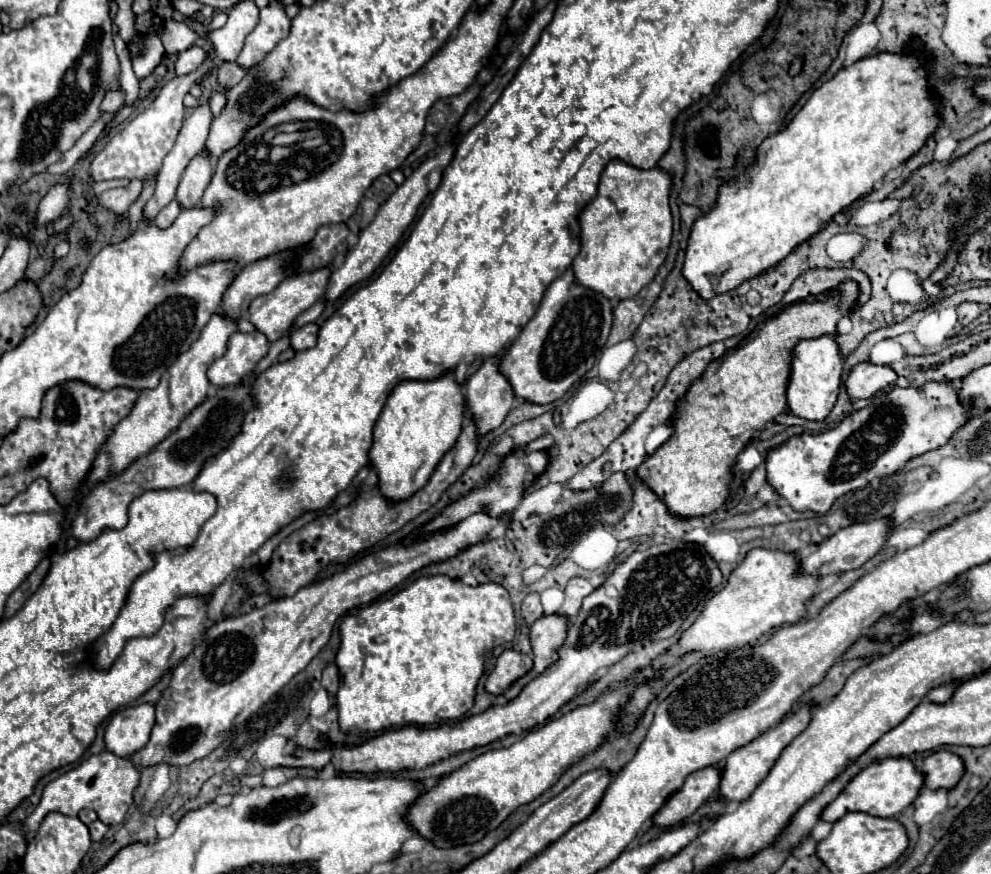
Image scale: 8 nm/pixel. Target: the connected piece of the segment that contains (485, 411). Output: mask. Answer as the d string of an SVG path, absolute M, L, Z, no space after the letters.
M488 358L480 370L468 380L464 390L466 412L472 416L478 436L496 430L512 408L514 392L498 370L500 358Z

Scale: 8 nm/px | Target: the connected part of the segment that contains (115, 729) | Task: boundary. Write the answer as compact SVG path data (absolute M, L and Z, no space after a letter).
M138 704L116 712L104 732L106 750L116 756L130 756L142 750L154 726L154 706Z

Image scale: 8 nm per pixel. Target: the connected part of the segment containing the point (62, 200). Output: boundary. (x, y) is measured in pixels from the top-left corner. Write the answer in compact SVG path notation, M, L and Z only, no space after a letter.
M64 184L54 186L54 188L42 198L42 202L40 202L40 206L38 206L36 214L34 214L36 224L42 226L42 224L46 224L46 222L56 220L56 218L62 214L62 210L66 208L68 198L70 198L70 188L68 188L68 186L64 186Z

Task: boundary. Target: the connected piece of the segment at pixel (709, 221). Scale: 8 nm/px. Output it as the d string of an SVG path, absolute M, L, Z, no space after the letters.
M914 42L912 46L914 46L914 54L874 54L870 58L858 60L852 66L840 70L832 80L824 82L818 90L812 92L810 100L800 108L800 112L792 118L792 122L784 130L768 136L758 146L754 168L746 168L740 176L736 176L734 180L728 180L726 184L722 184L718 188L716 204L710 208L710 212L706 212L702 218L698 218L692 224L688 246L686 246L686 260L684 260L684 266L682 266L682 276L688 280L688 284L694 288L694 292L698 296L702 296L704 300L710 300L710 298L722 294L722 292L728 292L728 290L740 286L742 282L746 282L746 280L750 280L754 276L760 276L770 266L782 262L796 246L800 246L802 242L810 240L820 230L822 222L832 220L832 216L838 214L842 208L848 208L852 202L858 202L862 198L862 194L872 190L874 182L880 182L888 174L888 170L898 168L900 164L904 164L910 156L914 156L922 148L926 138L938 128L940 116L936 114L936 110L938 110L936 102L934 102L932 94L928 92L928 86L926 86L926 70L922 68L920 42Z

